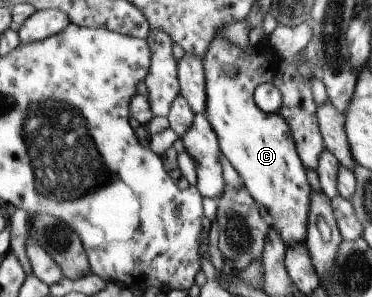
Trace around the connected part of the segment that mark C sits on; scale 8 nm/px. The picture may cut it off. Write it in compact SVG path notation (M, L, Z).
M223 26L215 28L214 36L212 37L212 40L209 42L208 48L206 49L204 56L201 58L205 76L206 100L204 103L203 110L204 118L208 121L208 124L210 124L212 130L214 131L214 134L216 135L216 138L218 139L219 151L227 158L228 162L230 162L232 168L234 168L236 174L238 174L241 184L246 187L246 190L250 193L252 200L254 200L254 202L257 205L264 206L264 208L266 208L266 210L268 211L268 214L270 214L270 228L274 229L275 231L278 231L280 238L283 240L283 243L285 244L285 248L293 247L296 243L303 244L306 234L306 219L309 207L309 192L311 189L309 187L309 182L307 181L305 175L306 168L304 168L303 164L300 162L300 159L298 158L293 138L289 133L288 125L286 124L286 122L284 122L284 119L278 113L264 114L264 112L262 112L262 110L260 110L254 104L253 101L253 90L256 88L256 85L268 83L273 79L276 65L279 62L279 56L274 52L274 49L267 41L265 41L262 37L257 35L254 35L251 41L249 42L251 45L250 51L244 52L244 50L240 49L240 47L234 45L232 42L228 41L228 39L222 36L222 34L220 33L222 27Z

